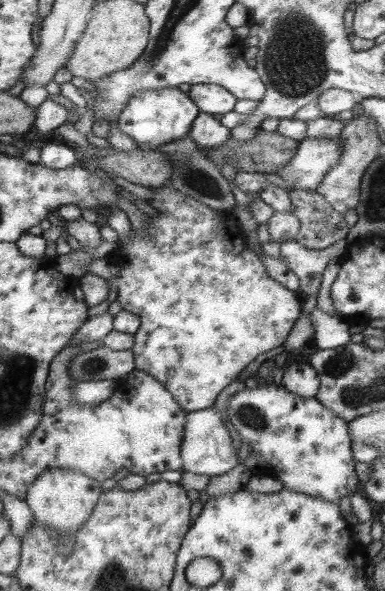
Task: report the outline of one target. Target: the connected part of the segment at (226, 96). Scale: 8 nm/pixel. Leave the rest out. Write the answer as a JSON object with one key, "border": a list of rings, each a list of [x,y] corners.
{"border":[[[213,83],[191,85],[187,96],[196,104],[200,112],[208,115],[224,114],[232,111],[235,97],[223,87]]]}

